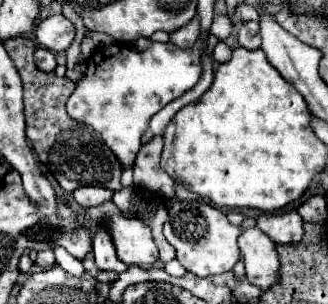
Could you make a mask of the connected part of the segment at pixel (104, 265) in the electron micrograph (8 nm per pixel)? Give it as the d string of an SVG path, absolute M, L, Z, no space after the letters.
M98 227L96 229L96 235L94 235L94 241L92 241L94 249L94 259L96 259L96 265L98 269L102 271L116 271L116 273L122 273L128 269L126 263L122 263L118 257L116 257L116 251L114 251L114 245L110 241L110 235L106 229Z

